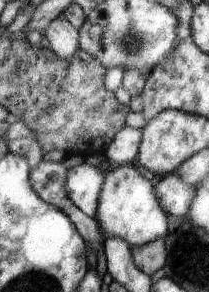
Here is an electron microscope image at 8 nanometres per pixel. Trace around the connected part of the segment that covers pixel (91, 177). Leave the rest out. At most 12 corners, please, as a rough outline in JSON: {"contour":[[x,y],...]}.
{"contour":[[84,161],[63,189],[86,216],[98,211],[107,173]]}

